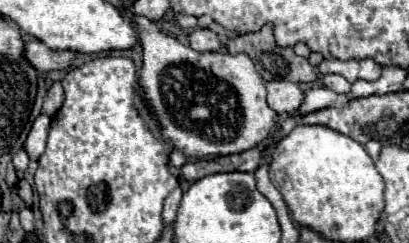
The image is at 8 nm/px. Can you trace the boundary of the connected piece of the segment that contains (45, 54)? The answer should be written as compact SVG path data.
M26 41L24 43L24 57L36 71L54 71L54 69L66 69L74 61L74 51L56 51L46 47L42 41Z

